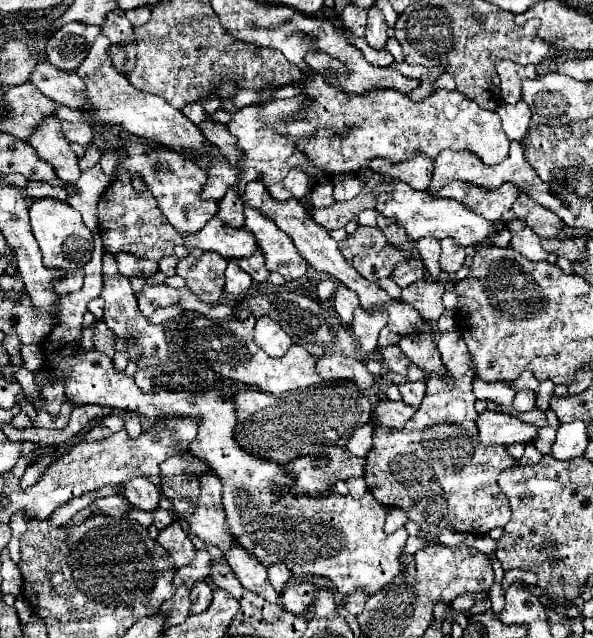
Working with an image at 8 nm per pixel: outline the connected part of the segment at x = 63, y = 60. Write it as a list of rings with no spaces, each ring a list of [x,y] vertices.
[[[79,22],[65,24],[59,32],[55,32],[47,42],[47,60],[59,70],[77,70],[77,66],[85,60],[91,44],[101,34],[99,26],[85,26]]]

